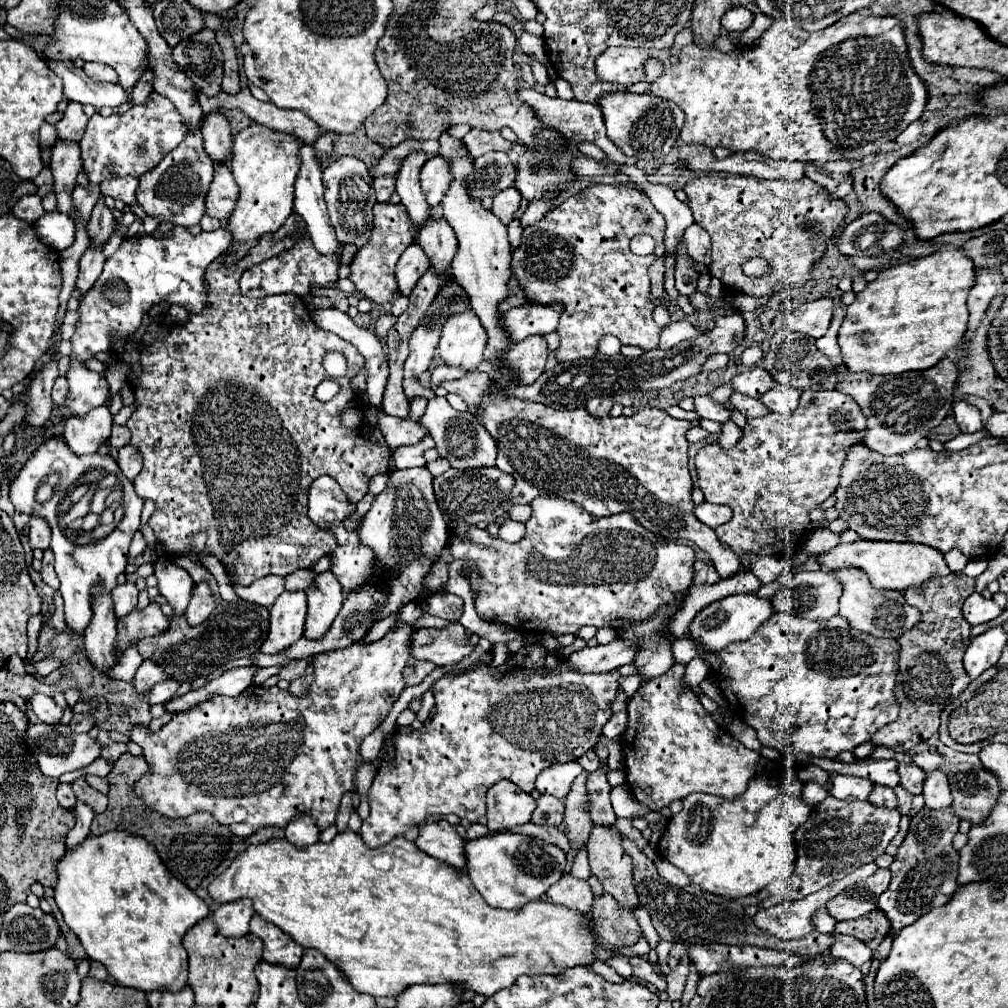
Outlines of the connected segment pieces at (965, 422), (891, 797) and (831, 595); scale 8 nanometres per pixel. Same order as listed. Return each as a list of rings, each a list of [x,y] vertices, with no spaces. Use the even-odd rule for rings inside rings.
[[[967,401],[955,403],[953,413],[955,413],[955,421],[957,421],[957,425],[959,425],[959,431],[961,431],[961,433],[977,433],[977,431],[981,431],[981,429],[983,429],[981,415],[979,415],[977,407],[969,405]]]
[[[873,785],[869,801],[873,805],[881,805],[881,807],[897,807],[897,797],[895,797],[893,789],[891,787],[883,787],[883,785]]]
[[[799,571],[793,579],[775,595],[771,597],[775,611],[783,611],[803,619],[831,619],[839,613],[839,595],[843,593],[843,585],[835,579],[833,573],[825,571]]]

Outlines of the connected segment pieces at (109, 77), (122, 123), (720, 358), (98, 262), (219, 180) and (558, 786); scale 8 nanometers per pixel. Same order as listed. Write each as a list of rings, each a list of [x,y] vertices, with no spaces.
[[[85,63],[83,69],[85,69],[85,73],[87,73],[91,79],[95,79],[95,81],[117,83],[115,69],[111,69],[109,65],[103,65],[103,63]]]
[[[151,91],[151,99],[141,105],[133,105],[127,113],[115,113],[111,117],[101,117],[95,113],[89,117],[89,123],[85,127],[85,135],[79,141],[81,147],[81,159],[83,169],[89,175],[89,185],[73,193],[75,209],[79,211],[79,221],[87,225],[89,213],[99,197],[99,185],[109,175],[131,175],[131,177],[143,177],[159,159],[163,159],[169,151],[173,151],[181,139],[187,137],[187,133],[193,133],[195,127],[189,127],[181,113],[173,107],[173,103],[159,95],[157,91]]]
[[[711,355],[707,359],[707,363],[703,365],[703,371],[717,371],[717,369],[725,369],[729,363],[729,357],[727,355]]]
[[[89,247],[85,251],[85,255],[81,257],[79,277],[77,277],[77,285],[75,285],[81,293],[81,297],[91,289],[95,279],[99,279],[101,271],[103,271],[103,263],[105,263],[105,255],[103,255],[101,247]]]
[[[215,165],[215,177],[205,199],[207,215],[225,223],[231,217],[231,211],[235,211],[237,199],[239,199],[239,185],[235,183],[229,167]]]
[[[577,761],[551,765],[537,777],[537,791],[563,799],[567,797],[569,787],[579,773],[581,773],[581,765]]]

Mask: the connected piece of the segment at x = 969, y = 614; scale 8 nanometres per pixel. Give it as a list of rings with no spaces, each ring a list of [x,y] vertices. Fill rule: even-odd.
[[[973,593],[967,603],[963,605],[963,617],[971,623],[971,625],[979,625],[979,623],[987,623],[995,617],[999,617],[1003,613],[1003,609],[993,601],[993,599],[985,599],[981,593]]]

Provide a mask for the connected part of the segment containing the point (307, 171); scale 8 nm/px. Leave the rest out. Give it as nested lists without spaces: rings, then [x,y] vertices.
[[[303,145],[301,147],[301,159],[303,159],[303,165],[301,165],[301,171],[299,171],[299,177],[297,177],[297,183],[295,183],[295,213],[301,215],[307,223],[307,235],[313,243],[315,249],[321,251],[321,255],[341,255],[343,247],[339,245],[337,237],[335,237],[335,229],[329,221],[329,215],[327,215],[327,205],[325,205],[325,199],[323,199],[323,183],[321,183],[321,165],[317,161],[317,157],[313,157],[313,149],[311,145]]]

